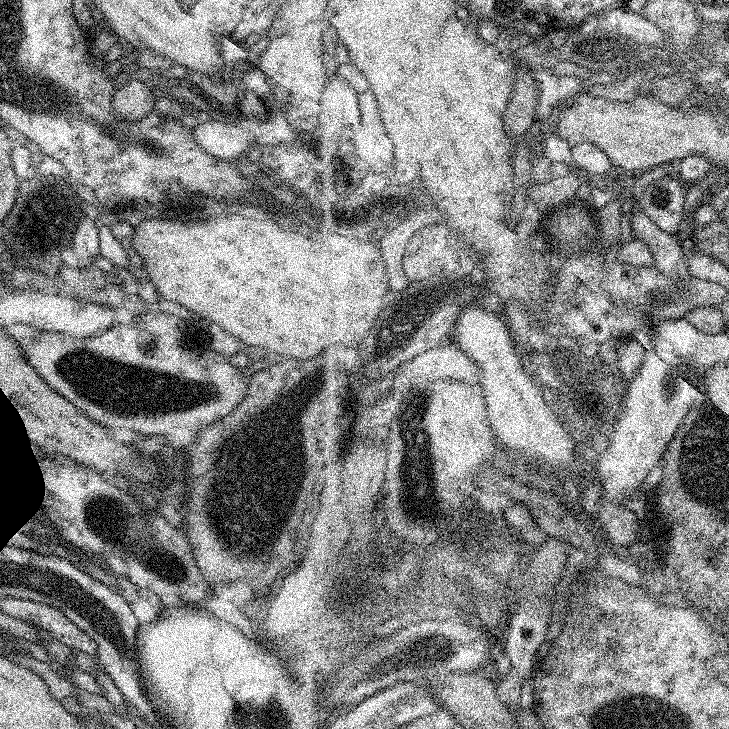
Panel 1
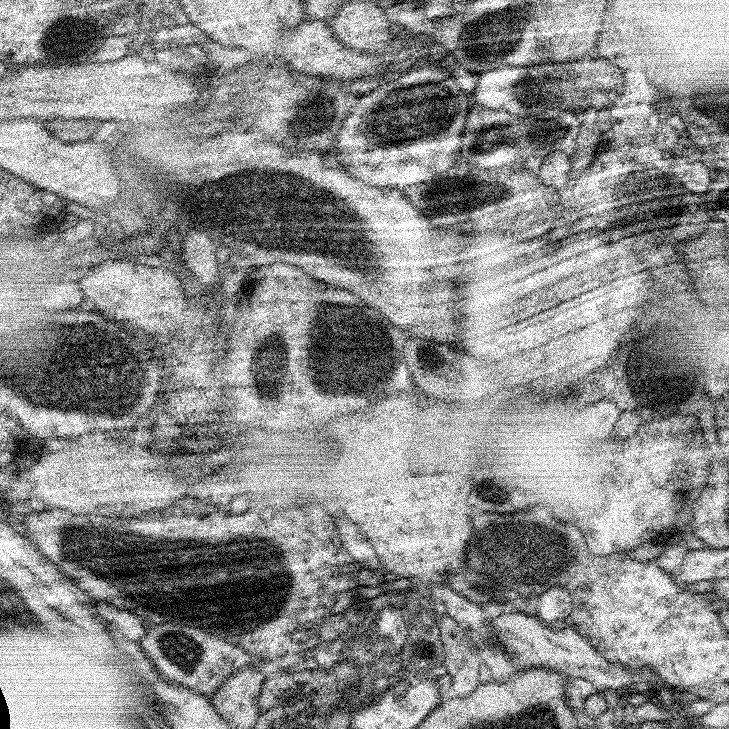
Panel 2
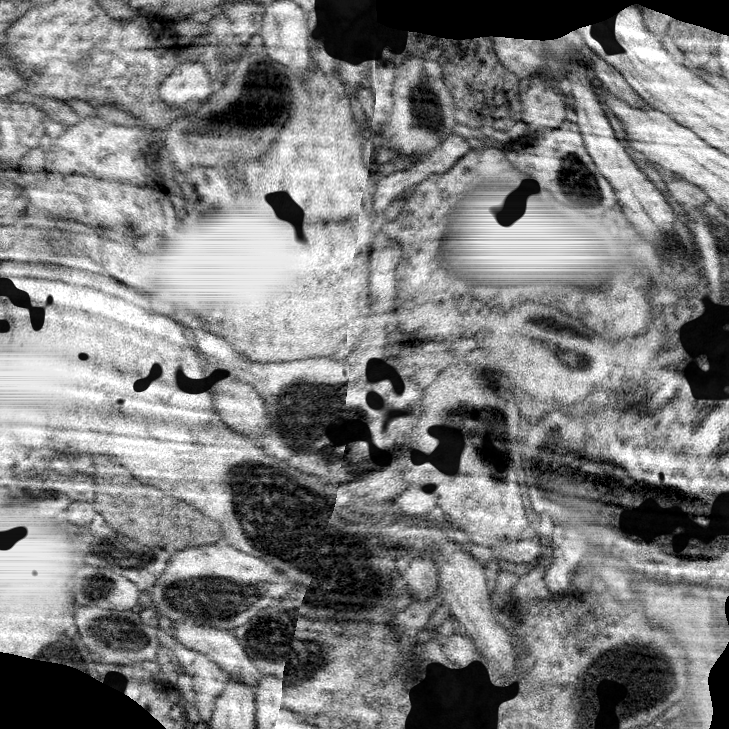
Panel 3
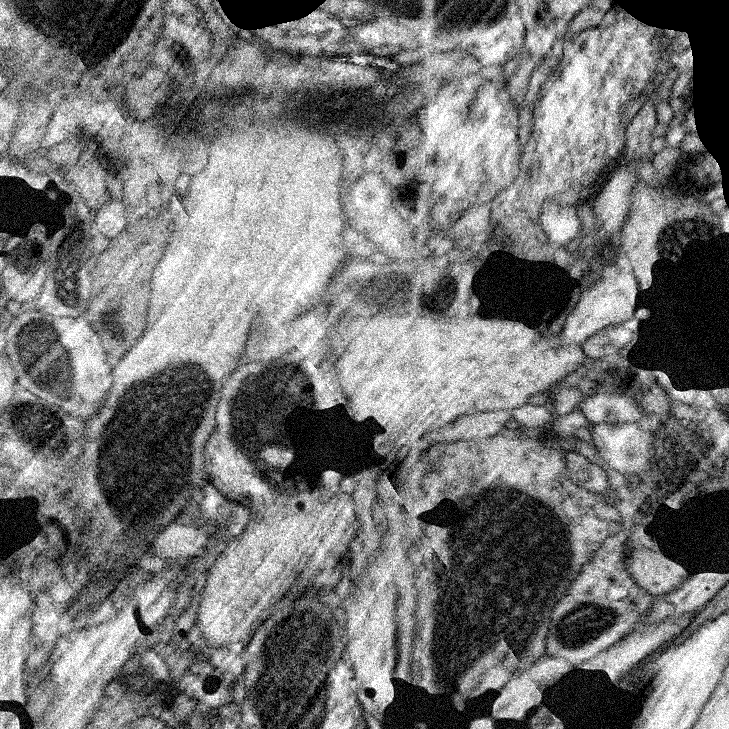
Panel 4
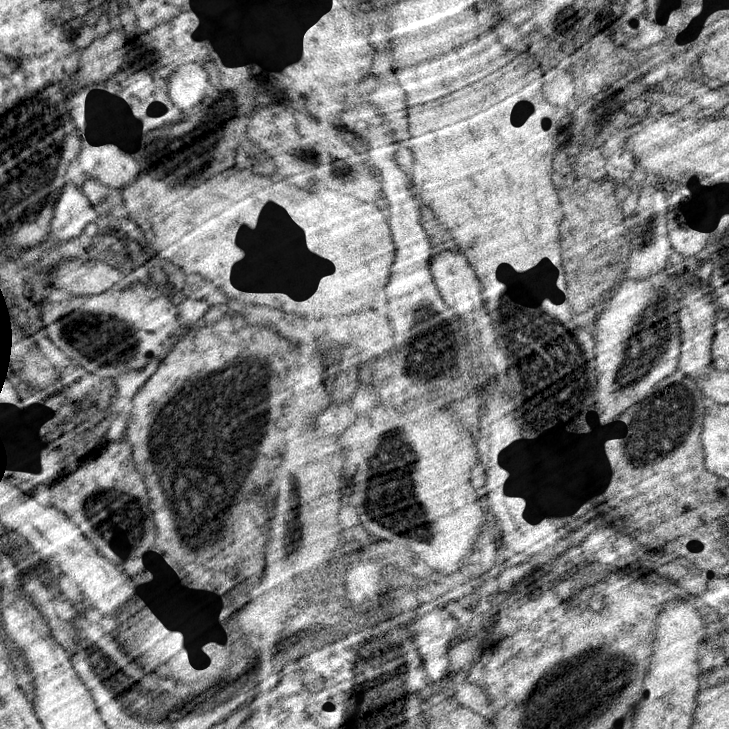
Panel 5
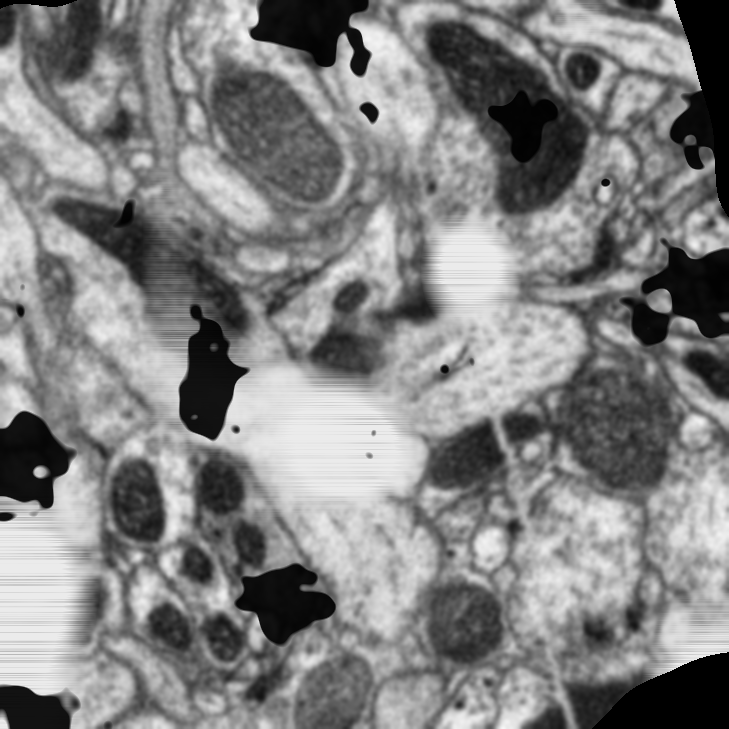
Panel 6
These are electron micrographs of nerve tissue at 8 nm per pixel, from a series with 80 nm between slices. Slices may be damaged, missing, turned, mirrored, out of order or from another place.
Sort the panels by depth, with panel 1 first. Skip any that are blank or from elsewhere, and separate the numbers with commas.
1, 5, 3, 4, 2, 6

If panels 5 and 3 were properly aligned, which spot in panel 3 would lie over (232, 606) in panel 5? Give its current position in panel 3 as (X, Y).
(632, 315)

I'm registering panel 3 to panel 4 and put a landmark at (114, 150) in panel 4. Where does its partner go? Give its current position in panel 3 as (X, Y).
(21, 500)

